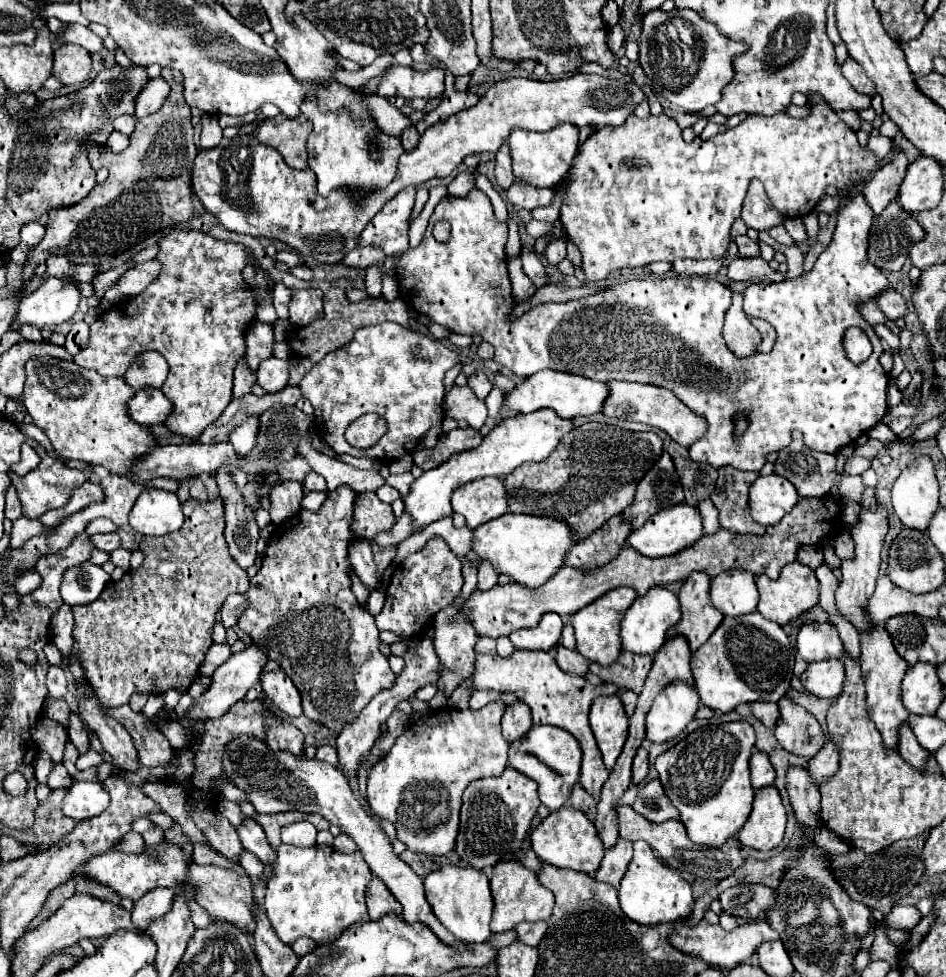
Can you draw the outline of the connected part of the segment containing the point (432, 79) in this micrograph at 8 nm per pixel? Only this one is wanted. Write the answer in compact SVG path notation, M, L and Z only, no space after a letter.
M392 64L386 68L386 76L378 86L378 96L400 96L406 100L424 98L434 100L444 96L444 70L434 68L430 72L416 72L410 66Z

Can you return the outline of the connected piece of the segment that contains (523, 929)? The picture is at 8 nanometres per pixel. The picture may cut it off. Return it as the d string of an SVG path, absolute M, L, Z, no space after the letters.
M544 922L518 924L518 926L514 926L514 930L516 930L516 938L518 938L520 942L530 944L530 946L536 946L536 944L542 940L544 932L546 932L546 924L544 924Z

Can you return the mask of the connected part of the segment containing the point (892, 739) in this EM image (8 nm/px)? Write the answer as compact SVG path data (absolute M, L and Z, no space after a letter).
M876 626L870 634L864 634L860 638L862 644L862 674L864 674L864 686L866 686L866 708L870 714L870 720L876 724L878 732L882 734L882 740L888 748L898 750L898 728L908 722L910 712L906 712L902 700L900 700L900 682L908 670L906 660L898 656L898 652L892 646L892 640L888 632L882 626Z

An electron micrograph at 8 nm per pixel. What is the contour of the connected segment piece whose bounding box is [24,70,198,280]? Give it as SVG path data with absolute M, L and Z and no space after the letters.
M162 70L162 74L164 80L174 86L162 108L136 124L130 136L130 146L120 154L102 150L102 146L88 150L92 168L98 170L104 166L110 176L82 202L48 214L46 236L28 256L28 262L24 264L24 280L30 280L36 264L44 262L50 254L64 254L74 264L106 264L126 248L142 242L146 236L184 224L192 218L190 174L198 148L192 140L190 106L182 96L182 86L176 86L178 72Z

